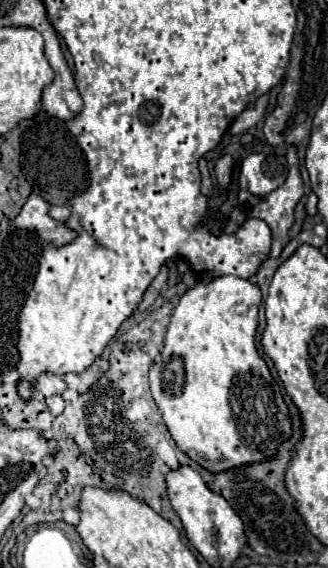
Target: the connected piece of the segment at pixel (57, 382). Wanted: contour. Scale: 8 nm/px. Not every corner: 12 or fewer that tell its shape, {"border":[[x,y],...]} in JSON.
{"border":[[51,372],[39,374],[35,386],[43,396],[63,394],[65,382]]}

